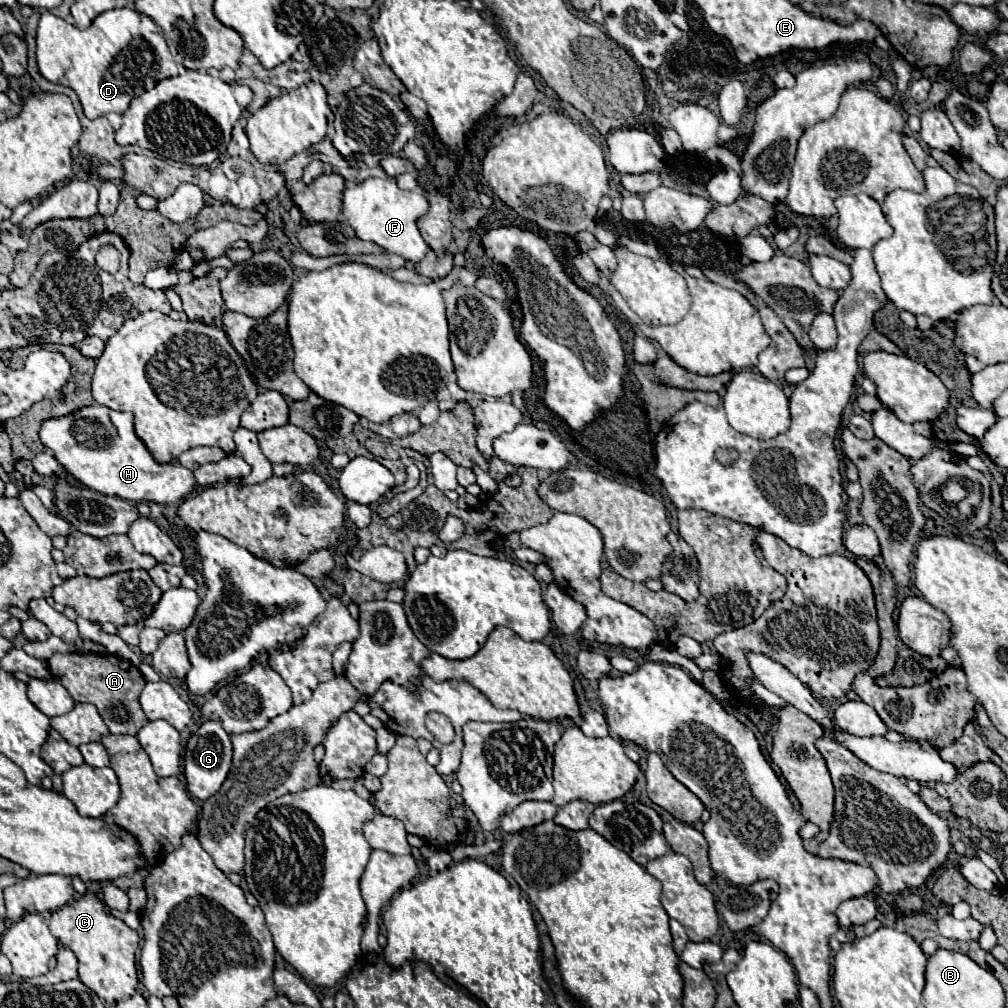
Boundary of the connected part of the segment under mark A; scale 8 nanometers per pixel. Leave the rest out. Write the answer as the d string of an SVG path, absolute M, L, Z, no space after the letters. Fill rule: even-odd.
M74 652L74 654L54 654L48 660L50 674L70 692L74 702L90 702L98 708L104 724L112 734L136 734L148 718L144 716L138 696L144 688L144 676L136 666L126 660L120 660L112 654L94 654L94 652Z

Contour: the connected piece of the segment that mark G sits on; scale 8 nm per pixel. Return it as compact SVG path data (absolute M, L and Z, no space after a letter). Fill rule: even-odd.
M208 720L204 722L188 740L186 744L186 754L184 754L184 776L186 776L186 788L190 792L192 798L198 800L208 800L210 796L214 796L222 782L228 776L232 764L232 742L230 736L226 734L226 730L220 726L220 722Z

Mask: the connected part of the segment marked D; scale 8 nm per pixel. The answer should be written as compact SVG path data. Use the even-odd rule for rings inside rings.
M114 8L114 10L108 10L108 12L104 12L104 14L100 14L92 24L90 24L90 28L86 28L86 30L78 30L76 26L72 26L72 24L68 24L66 20L62 20L60 16L54 16L54 14L50 14L50 12L44 12L42 14L42 18L40 18L40 24L38 24L38 34L36 34L36 44L38 44L38 50L36 50L36 58L38 58L38 68L40 68L40 74L46 78L46 80L50 80L50 82L54 82L54 84L64 84L64 86L70 86L76 94L78 94L78 98L80 98L80 102L82 102L82 108L84 108L84 114L86 114L86 118L90 118L90 120L94 120L94 118L98 118L97 120L107 120L106 124L102 124L102 126L110 126L110 128L114 129L114 142L115 142L115 132L120 130L123 124L122 112L126 112L128 110L128 106L130 106L130 102L136 98L136 96L140 96L142 92L144 92L144 80L148 78L148 76L158 76L158 82L160 80L164 80L164 78L172 78L172 76L176 76L178 74L178 66L176 66L176 62L174 62L174 56L170 54L170 48L168 48L168 44L166 44L166 40L164 40L164 36L160 34L160 28L148 18L148 16L144 16L144 14L138 14L136 10L130 10L130 8ZM138 40L142 40L144 44L142 44L142 48L138 48L136 44L138 44Z

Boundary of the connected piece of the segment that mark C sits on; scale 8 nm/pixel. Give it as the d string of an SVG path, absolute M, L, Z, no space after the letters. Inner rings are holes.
M86 894L80 900L72 900L66 906L50 914L50 932L60 938L62 944L72 948L78 958L78 978L100 996L104 1002L118 1002L132 996L138 988L136 974L136 948L138 934L122 920L106 914L102 900L96 894Z

